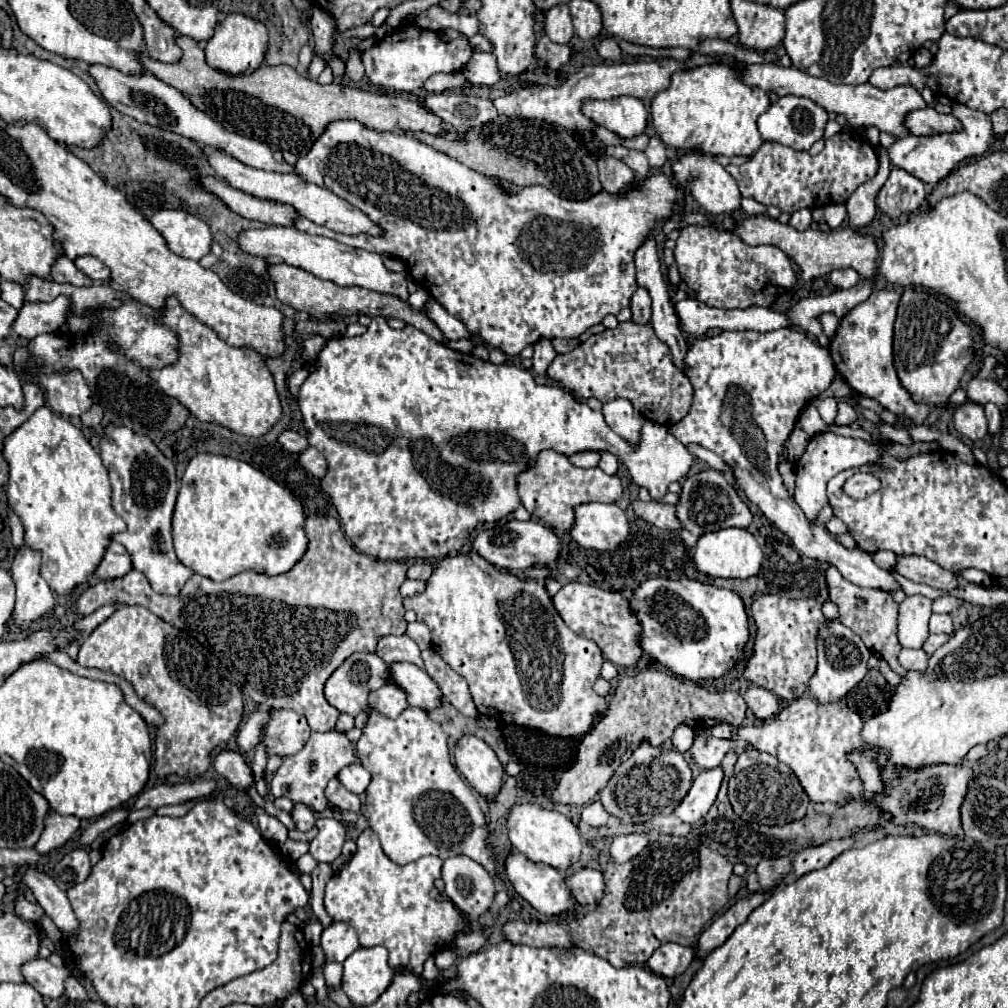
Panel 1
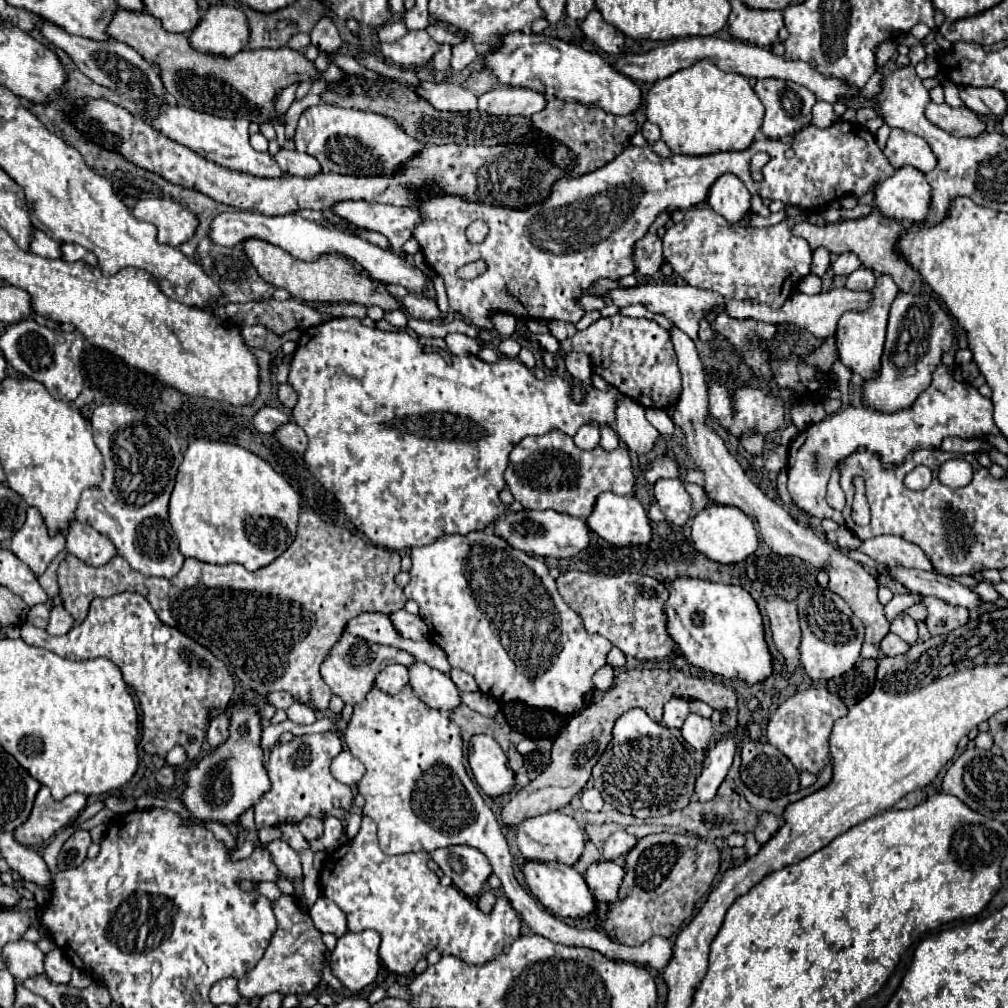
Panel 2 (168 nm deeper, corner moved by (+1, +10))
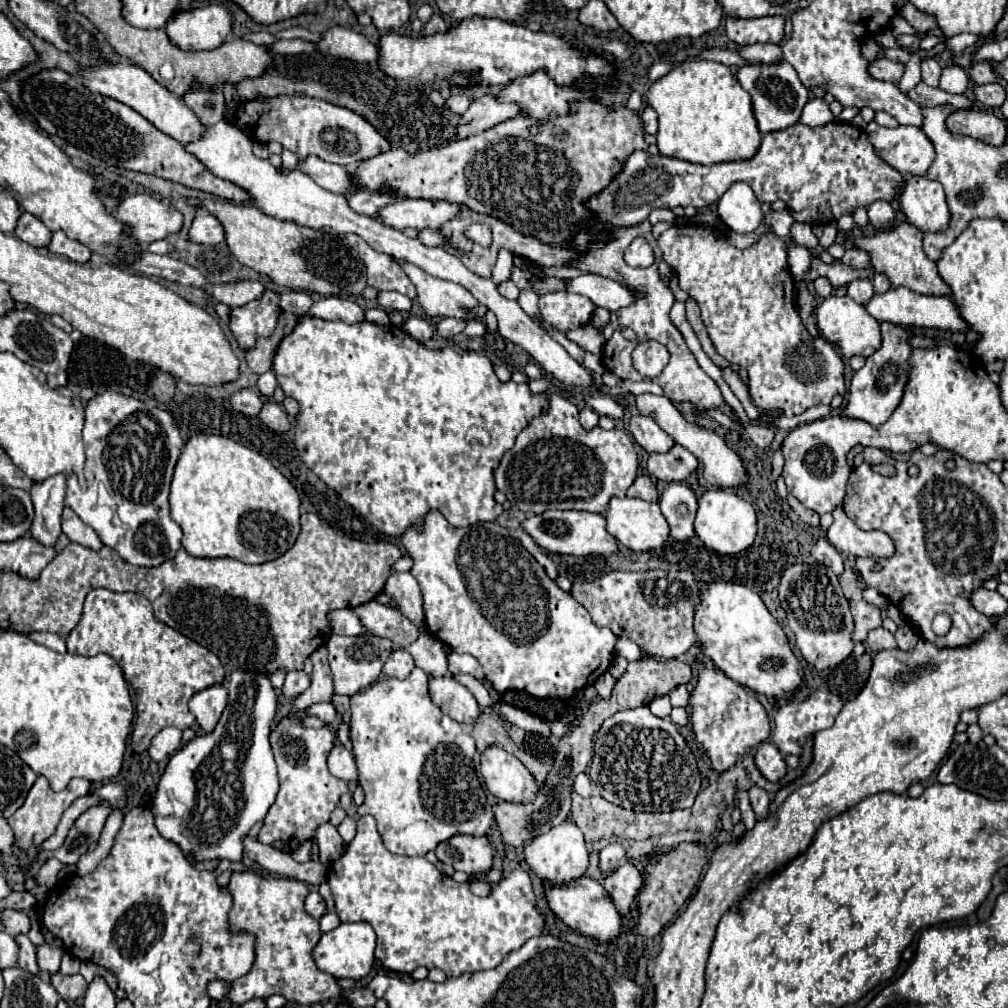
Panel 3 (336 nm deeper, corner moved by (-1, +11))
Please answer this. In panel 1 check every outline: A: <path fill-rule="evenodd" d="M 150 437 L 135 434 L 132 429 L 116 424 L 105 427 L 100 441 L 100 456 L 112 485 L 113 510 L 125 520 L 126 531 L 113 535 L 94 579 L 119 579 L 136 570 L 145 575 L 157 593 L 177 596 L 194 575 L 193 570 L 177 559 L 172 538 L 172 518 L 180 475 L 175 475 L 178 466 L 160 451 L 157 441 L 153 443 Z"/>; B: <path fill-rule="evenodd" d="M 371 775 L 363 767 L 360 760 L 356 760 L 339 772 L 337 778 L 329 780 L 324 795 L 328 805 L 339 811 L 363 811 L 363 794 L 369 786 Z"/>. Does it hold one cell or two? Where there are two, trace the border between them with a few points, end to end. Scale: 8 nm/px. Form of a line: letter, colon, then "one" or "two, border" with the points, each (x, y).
A: two, border (111, 540), (115, 540), (124, 548), (129, 555), (133, 569)
B: two, border (337, 777), (348, 790), (362, 797)

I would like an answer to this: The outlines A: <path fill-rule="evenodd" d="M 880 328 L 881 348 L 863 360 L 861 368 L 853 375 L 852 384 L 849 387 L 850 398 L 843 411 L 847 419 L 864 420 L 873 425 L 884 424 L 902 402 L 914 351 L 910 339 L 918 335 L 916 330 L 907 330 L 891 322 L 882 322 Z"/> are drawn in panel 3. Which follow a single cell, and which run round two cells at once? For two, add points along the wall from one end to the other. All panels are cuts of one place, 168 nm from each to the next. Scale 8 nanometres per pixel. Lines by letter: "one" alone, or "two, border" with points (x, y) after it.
A: one

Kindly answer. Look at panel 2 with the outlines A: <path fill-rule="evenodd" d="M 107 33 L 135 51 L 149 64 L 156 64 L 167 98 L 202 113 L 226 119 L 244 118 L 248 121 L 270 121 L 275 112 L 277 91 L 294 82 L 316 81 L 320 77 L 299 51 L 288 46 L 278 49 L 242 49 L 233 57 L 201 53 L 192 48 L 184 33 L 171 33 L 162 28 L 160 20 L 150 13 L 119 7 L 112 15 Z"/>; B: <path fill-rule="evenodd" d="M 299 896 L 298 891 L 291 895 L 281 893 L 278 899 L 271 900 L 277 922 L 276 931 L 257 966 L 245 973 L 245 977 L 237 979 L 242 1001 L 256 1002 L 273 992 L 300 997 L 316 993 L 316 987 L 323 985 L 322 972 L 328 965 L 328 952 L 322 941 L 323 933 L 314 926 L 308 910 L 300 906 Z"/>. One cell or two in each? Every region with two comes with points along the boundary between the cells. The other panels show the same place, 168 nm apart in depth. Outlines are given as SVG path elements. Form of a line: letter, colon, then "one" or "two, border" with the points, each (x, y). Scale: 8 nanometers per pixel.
A: one
B: one

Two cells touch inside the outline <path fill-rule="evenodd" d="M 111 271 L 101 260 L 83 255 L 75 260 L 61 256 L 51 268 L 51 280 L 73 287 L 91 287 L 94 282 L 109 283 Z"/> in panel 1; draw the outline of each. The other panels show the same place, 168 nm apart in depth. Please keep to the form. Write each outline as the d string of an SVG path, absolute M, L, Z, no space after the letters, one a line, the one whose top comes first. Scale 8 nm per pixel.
M83 255L82 257L77 257L74 263L77 266L77 270L81 270L92 281L109 283L111 271L101 260L90 255Z
M61 256L53 264L53 268L51 268L51 280L55 281L55 283L73 285L73 287L91 287L94 283L81 270L77 270L74 260L66 256Z

